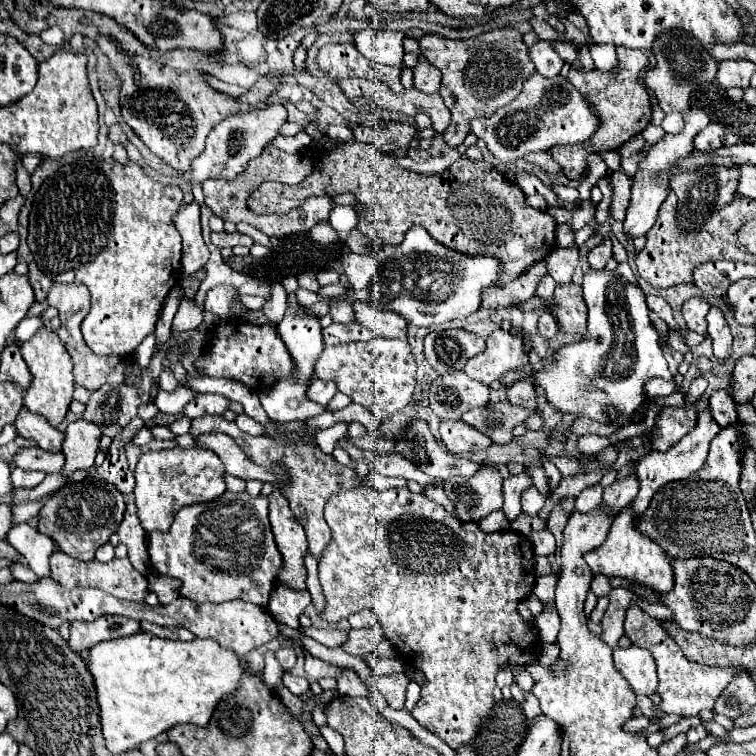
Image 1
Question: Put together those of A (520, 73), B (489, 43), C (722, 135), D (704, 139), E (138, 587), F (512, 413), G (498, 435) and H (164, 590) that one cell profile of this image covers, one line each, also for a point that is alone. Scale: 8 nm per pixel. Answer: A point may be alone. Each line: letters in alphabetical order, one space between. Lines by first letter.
A B
C D
E
F G
H

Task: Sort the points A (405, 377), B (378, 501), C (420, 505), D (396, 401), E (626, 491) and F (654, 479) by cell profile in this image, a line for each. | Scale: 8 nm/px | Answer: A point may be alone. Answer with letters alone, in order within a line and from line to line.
A D
B C
E
F

